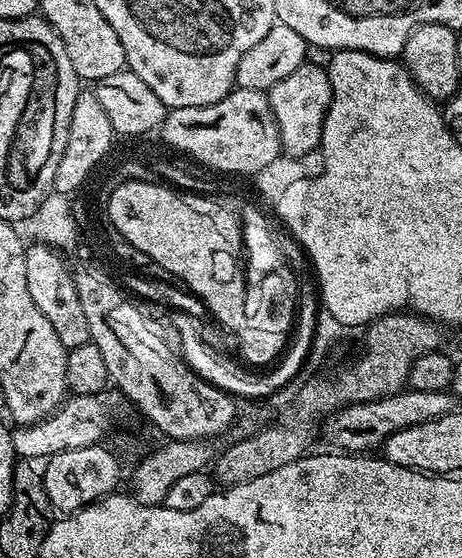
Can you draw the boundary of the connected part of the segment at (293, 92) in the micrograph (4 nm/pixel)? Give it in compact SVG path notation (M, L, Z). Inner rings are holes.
M308 60L300 68L296 68L296 72L284 76L280 84L269 90L270 107L274 119L278 121L282 149L287 155L310 154L313 150L315 153L321 147L324 120L333 95L329 69L314 60Z

